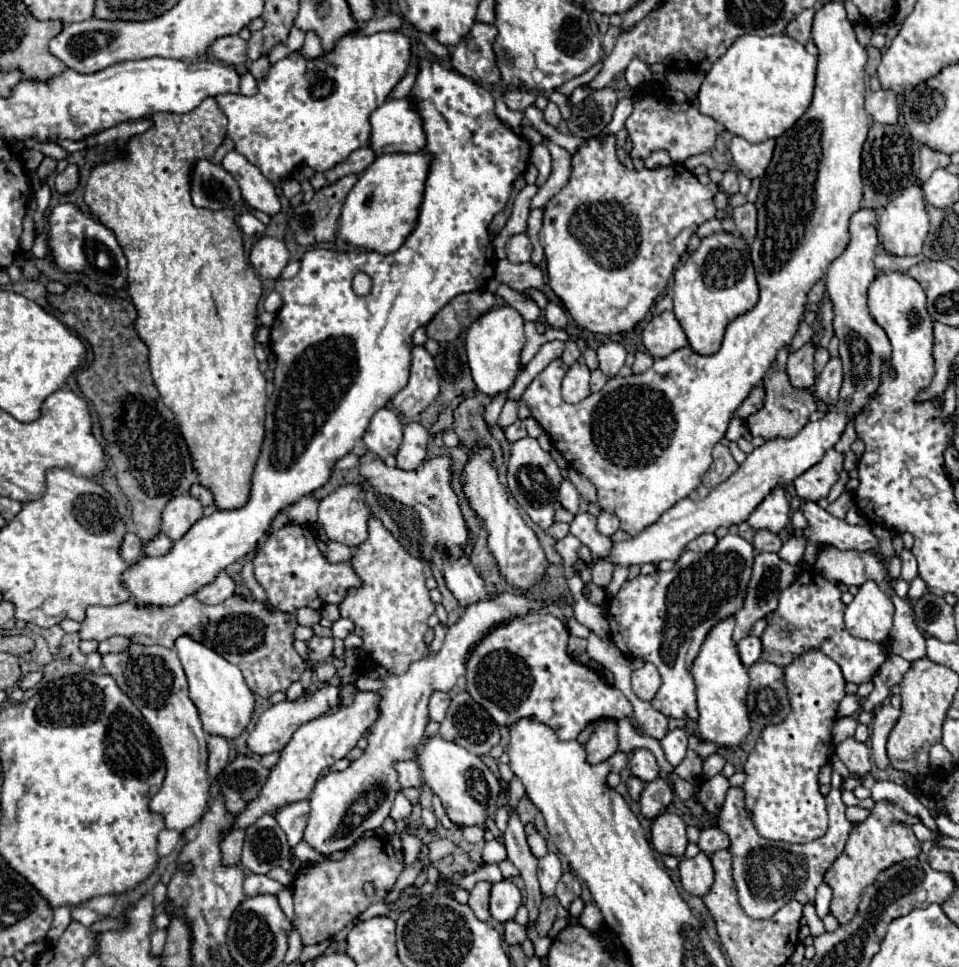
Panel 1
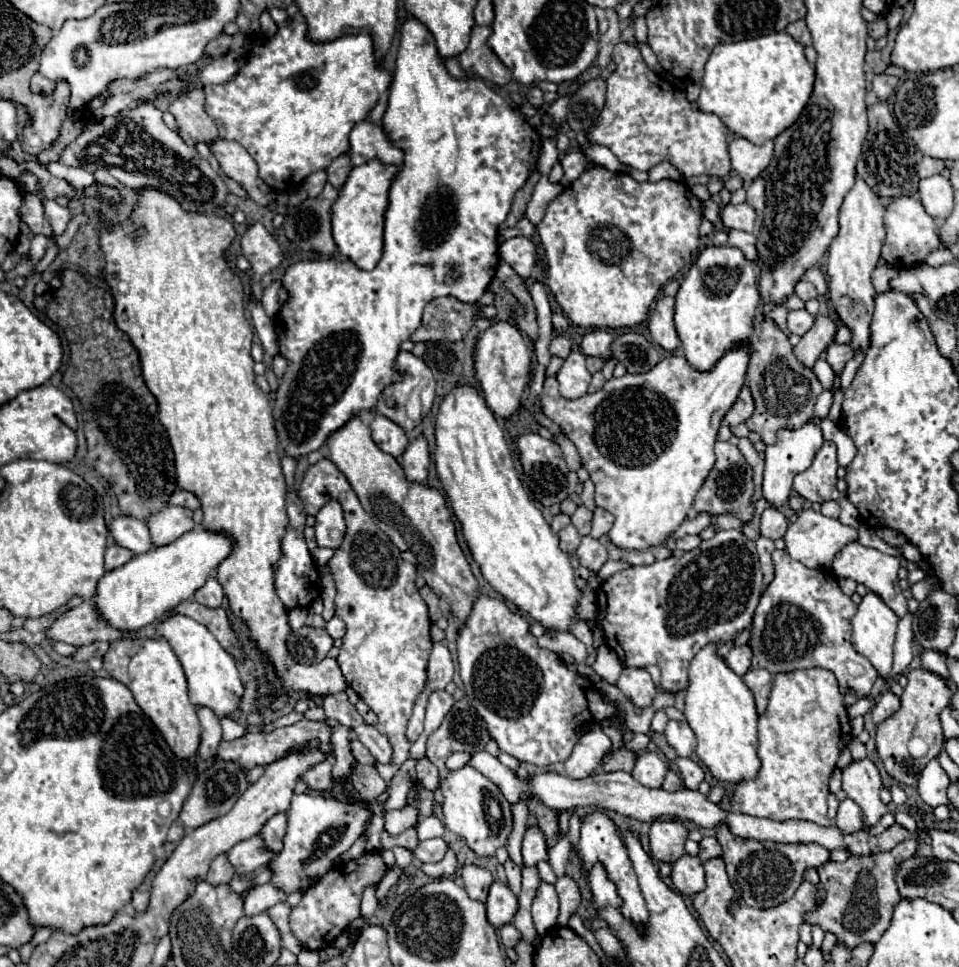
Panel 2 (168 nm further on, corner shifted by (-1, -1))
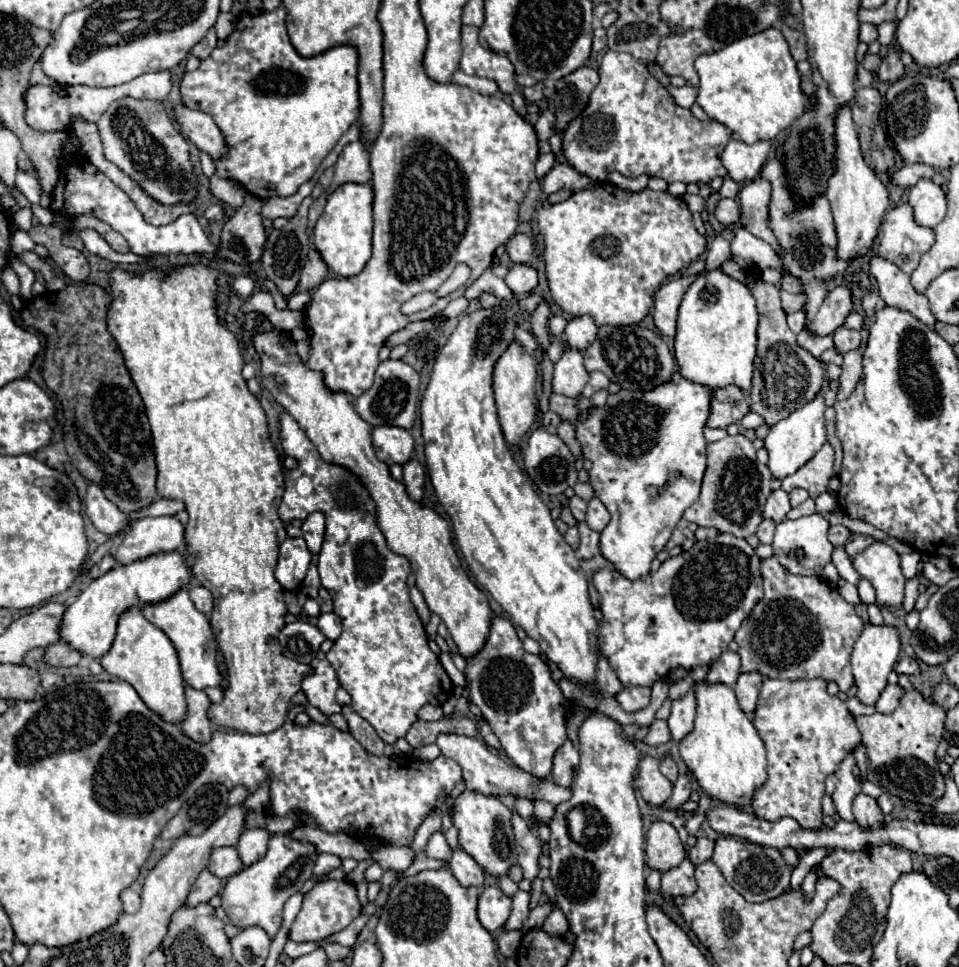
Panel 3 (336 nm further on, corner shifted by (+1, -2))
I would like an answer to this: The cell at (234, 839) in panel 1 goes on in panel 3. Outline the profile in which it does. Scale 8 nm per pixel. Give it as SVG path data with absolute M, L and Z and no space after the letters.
M204 870L204 872L200 872L196 884L192 886L192 892L190 892L186 904L208 902L212 896L220 894L222 888L224 888L224 882L218 876L214 876L210 870Z

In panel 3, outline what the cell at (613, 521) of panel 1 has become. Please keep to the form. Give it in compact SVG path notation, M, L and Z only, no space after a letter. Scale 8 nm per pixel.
M592 498L592 500L588 502L586 524L588 524L592 530L602 532L602 530L608 526L608 522L610 522L610 512L606 510L606 506L604 506L600 500Z

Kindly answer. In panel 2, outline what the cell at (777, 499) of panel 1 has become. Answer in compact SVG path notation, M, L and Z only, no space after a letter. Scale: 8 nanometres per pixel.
M818 417L808 419L802 427L798 429L782 429L776 435L776 441L772 445L766 445L766 459L764 459L764 485L762 485L762 495L768 499L774 507L780 507L782 503L788 501L790 491L792 491L792 479L798 471L804 471L810 467L814 455L822 447L822 431L818 427Z

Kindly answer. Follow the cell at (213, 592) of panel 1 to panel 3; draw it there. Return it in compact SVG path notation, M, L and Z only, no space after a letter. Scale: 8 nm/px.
M194 584L188 592L190 592L190 600L194 602L194 606L196 606L204 616L210 616L212 606L214 606L212 592L210 592L206 586L202 586L202 584Z

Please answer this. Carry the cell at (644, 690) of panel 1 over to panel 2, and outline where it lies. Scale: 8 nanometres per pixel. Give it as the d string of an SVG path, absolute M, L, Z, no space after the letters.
M624 669L616 685L640 709L648 707L656 697L656 687L646 669Z

